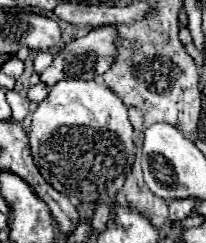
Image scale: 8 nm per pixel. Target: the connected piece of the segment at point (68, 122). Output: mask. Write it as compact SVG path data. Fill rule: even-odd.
M62 80L52 86L50 94L34 110L28 138L34 164L38 166L44 180L74 202L94 204L96 200L106 202L122 188L126 174L134 164L132 132L134 130L124 102L108 86L96 80Z

